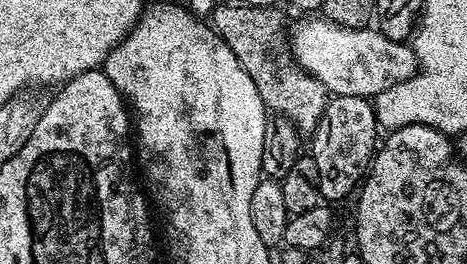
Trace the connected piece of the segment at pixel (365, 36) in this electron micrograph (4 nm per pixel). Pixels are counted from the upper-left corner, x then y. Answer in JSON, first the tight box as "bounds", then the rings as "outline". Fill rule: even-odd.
{"bounds":[291,16,417,100],"outline":[[[305,16],[291,30],[291,49],[297,65],[315,76],[336,96],[359,96],[373,100],[392,85],[417,73],[417,53],[412,45],[396,42],[377,28],[347,28],[324,16]]]}

